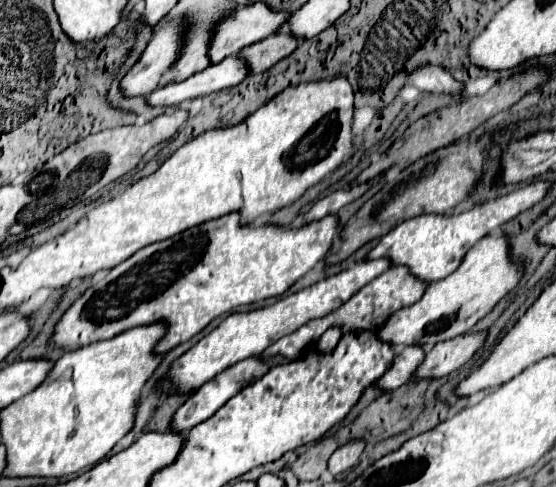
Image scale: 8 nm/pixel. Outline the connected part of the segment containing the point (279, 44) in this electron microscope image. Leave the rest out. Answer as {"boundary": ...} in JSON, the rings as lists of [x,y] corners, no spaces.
{"boundary":[[[281,30],[273,36],[267,36],[265,40],[259,40],[257,44],[241,50],[241,56],[245,56],[251,74],[265,72],[285,56],[289,56],[299,46],[297,36],[293,36],[289,30]]]}

